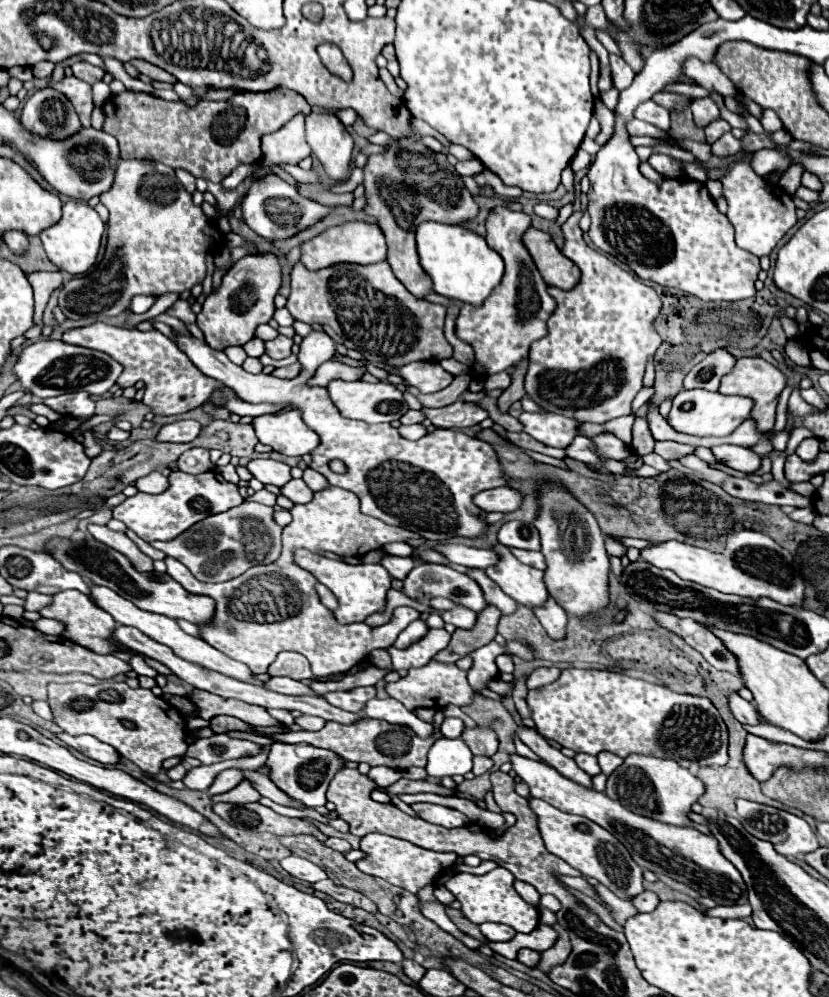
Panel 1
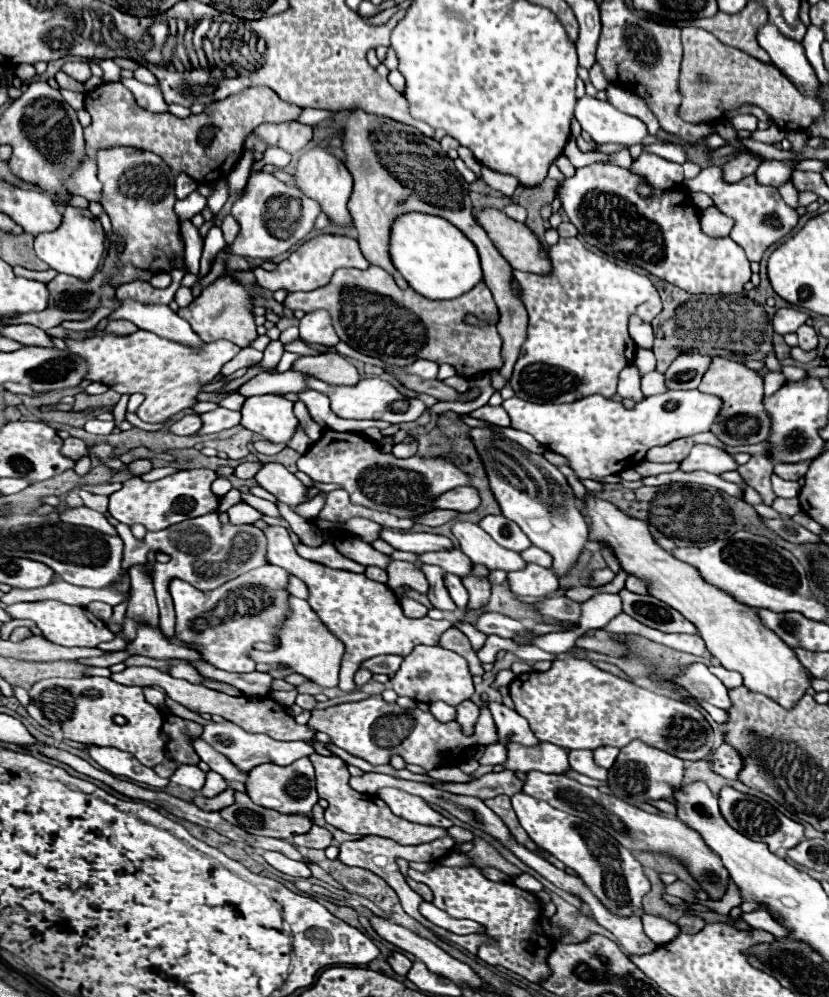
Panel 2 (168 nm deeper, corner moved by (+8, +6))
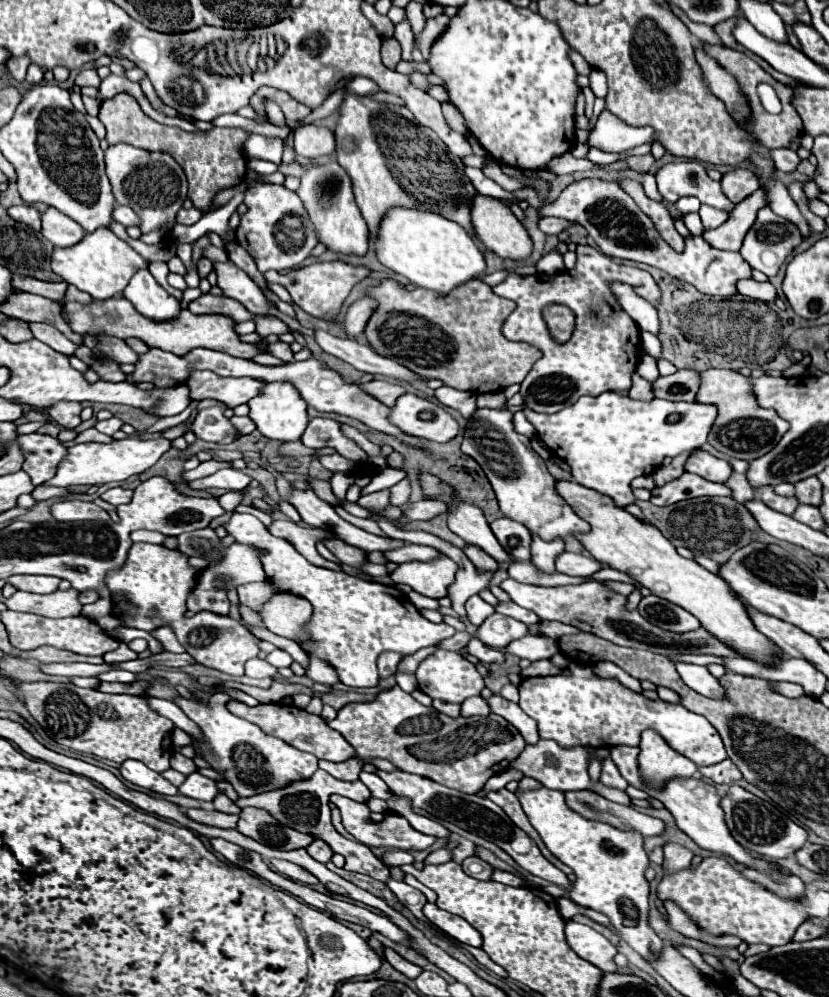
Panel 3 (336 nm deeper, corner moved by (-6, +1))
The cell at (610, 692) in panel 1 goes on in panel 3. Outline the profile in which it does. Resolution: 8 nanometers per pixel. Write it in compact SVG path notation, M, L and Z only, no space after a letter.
M572 663L570 669L564 675L554 675L554 677L530 677L522 679L520 683L520 707L524 709L526 715L530 715L538 723L540 739L552 739L562 747L616 747L616 745L630 745L638 747L640 743L640 733L646 729L656 731L674 751L682 753L690 761L694 761L698 767L704 765L714 765L726 759L726 749L724 743L718 735L718 731L706 721L706 717L688 711L682 705L666 703L666 701L652 701L646 699L642 693L636 693L628 687L624 687L618 679L602 679L598 677L590 667Z

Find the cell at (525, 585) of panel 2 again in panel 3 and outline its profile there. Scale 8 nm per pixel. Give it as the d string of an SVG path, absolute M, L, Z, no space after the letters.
M532 535L532 559L530 563L538 567L542 573L554 573L554 559L564 551L564 543L560 539L554 539L550 543L542 541L540 537Z

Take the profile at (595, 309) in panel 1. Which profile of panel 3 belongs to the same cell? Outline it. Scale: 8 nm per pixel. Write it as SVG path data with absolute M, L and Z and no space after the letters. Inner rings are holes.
M578 245L576 255L576 267L562 275L510 275L506 281L492 287L494 293L506 299L514 299L514 303L518 305L504 323L504 337L508 337L510 341L530 343L542 351L542 357L534 363L520 389L524 403L538 413L562 411L574 405L582 395L598 395L604 391L630 391L632 375L642 355L640 329L612 293L610 285L614 281L632 285L636 295L640 295L654 307L660 305L662 291L648 271L628 263L616 263L618 260L596 251L590 245ZM552 303L566 305L576 315L574 333L566 343L554 341L550 337L550 331L546 329L542 309Z

